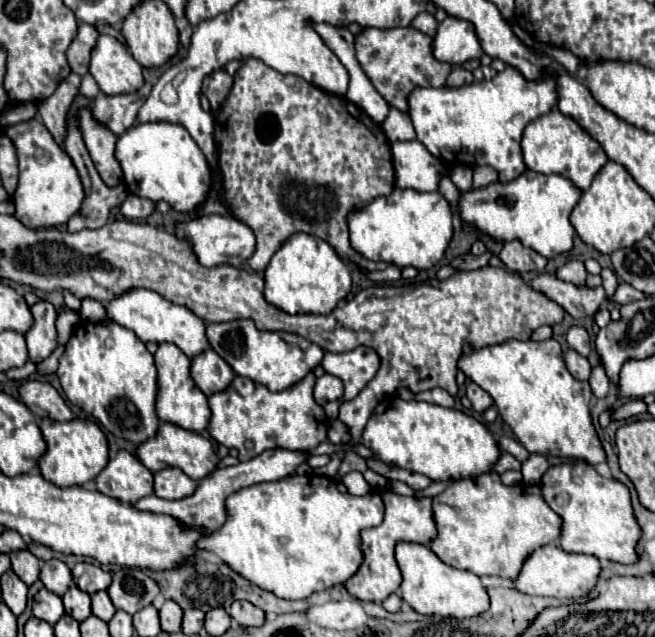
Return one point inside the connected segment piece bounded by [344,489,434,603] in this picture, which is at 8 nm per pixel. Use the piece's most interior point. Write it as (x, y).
(405, 518)

